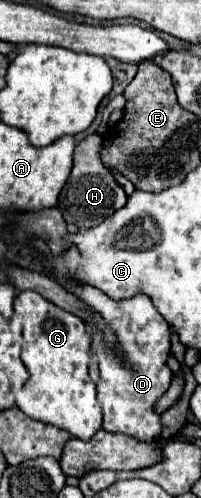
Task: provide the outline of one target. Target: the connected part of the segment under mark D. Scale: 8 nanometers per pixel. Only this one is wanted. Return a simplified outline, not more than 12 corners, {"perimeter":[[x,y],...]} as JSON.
{"perimeter":[[55,280],[115,330],[117,358],[91,322],[103,430],[141,442],[161,434],[169,324],[141,294],[113,302]]}

